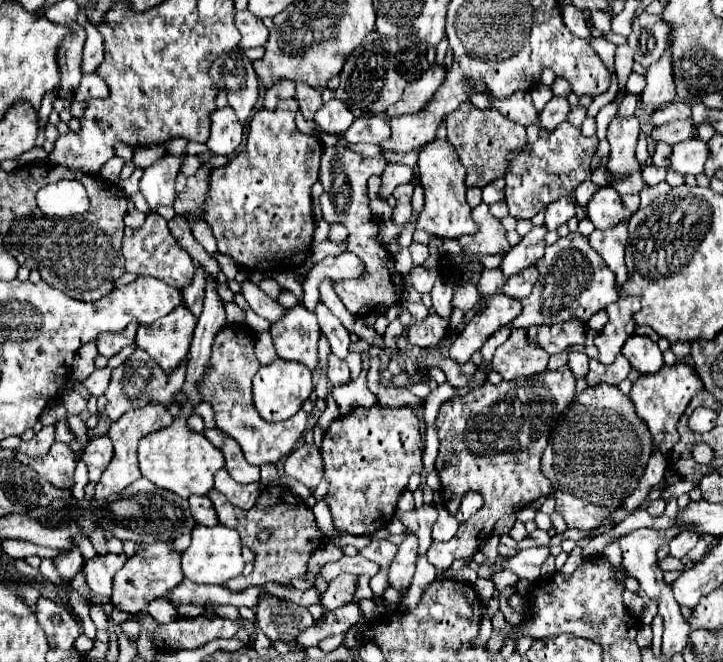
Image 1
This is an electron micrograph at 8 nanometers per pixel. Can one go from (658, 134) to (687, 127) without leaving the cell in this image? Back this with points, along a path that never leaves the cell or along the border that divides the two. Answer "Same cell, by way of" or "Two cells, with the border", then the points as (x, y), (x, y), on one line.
Same cell, by way of (668, 129)

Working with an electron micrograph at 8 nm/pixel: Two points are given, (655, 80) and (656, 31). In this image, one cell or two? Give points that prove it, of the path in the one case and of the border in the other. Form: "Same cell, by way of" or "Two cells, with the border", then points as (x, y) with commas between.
Two cells, with the border (647, 68), (651, 64), (655, 64), (656, 61), (659, 61), (663, 57), (663, 54), (667, 50), (667, 40), (670, 37)

